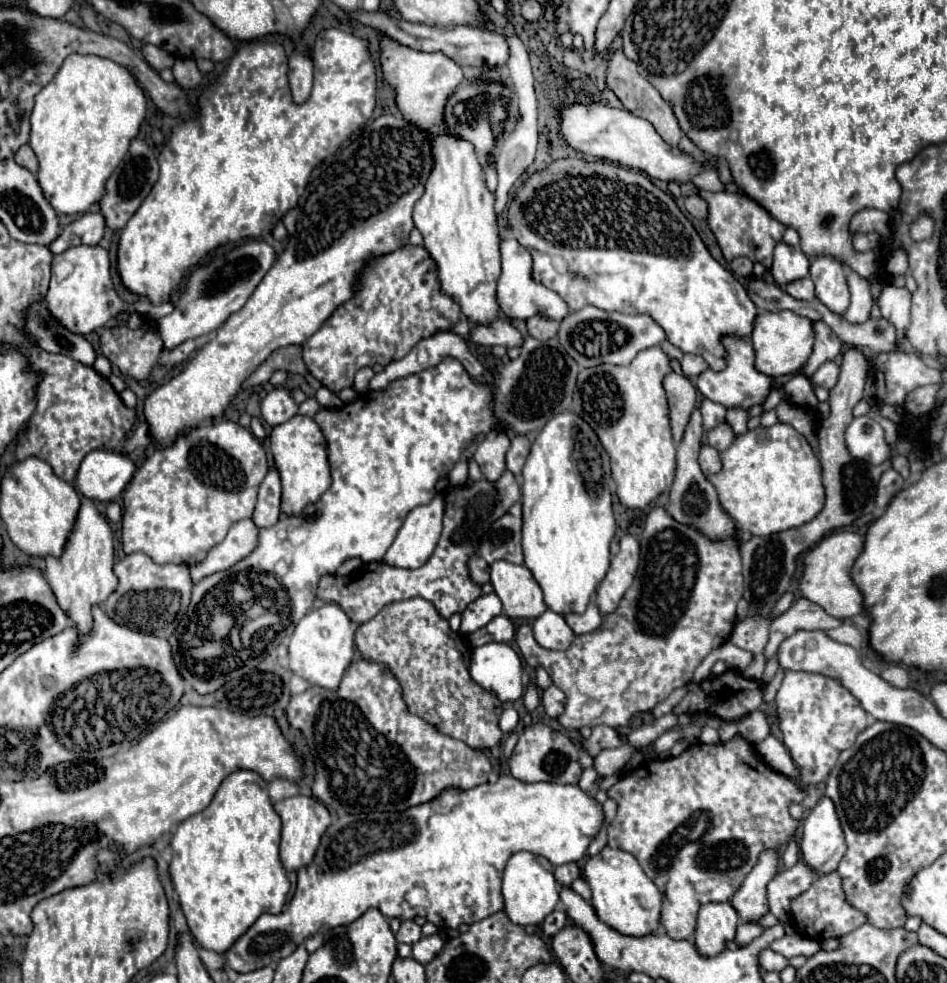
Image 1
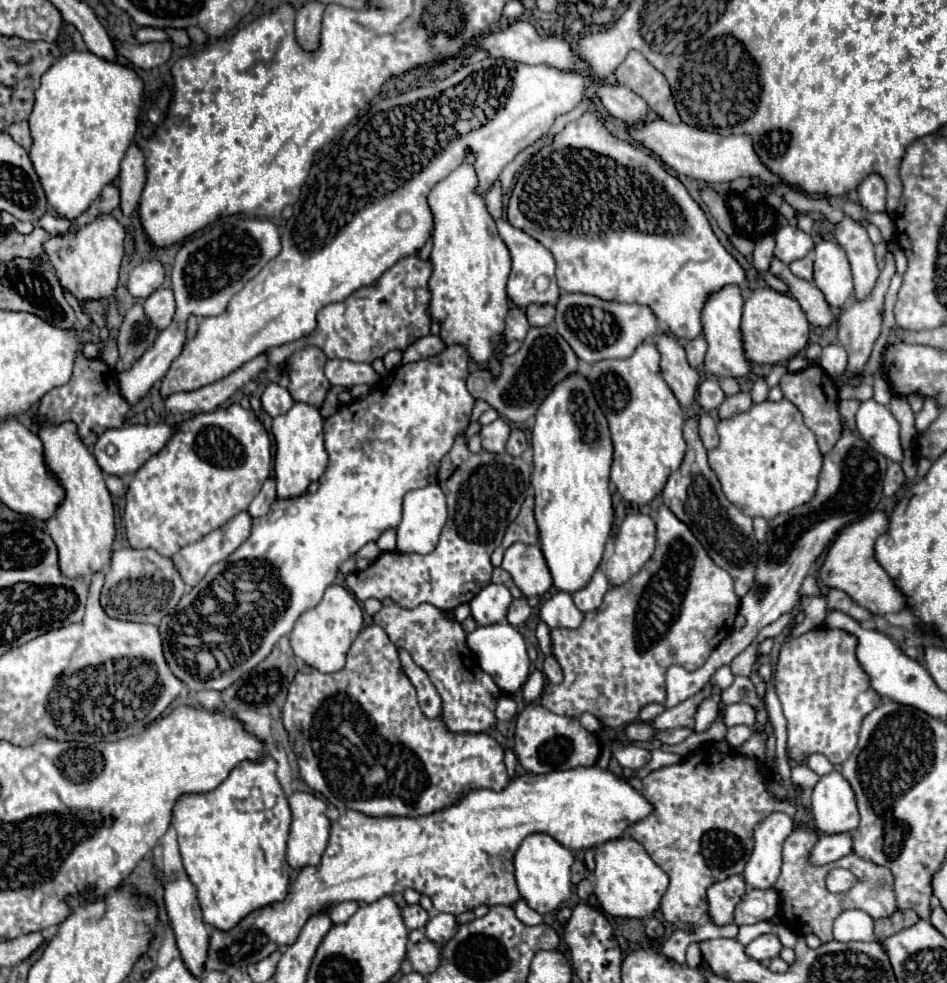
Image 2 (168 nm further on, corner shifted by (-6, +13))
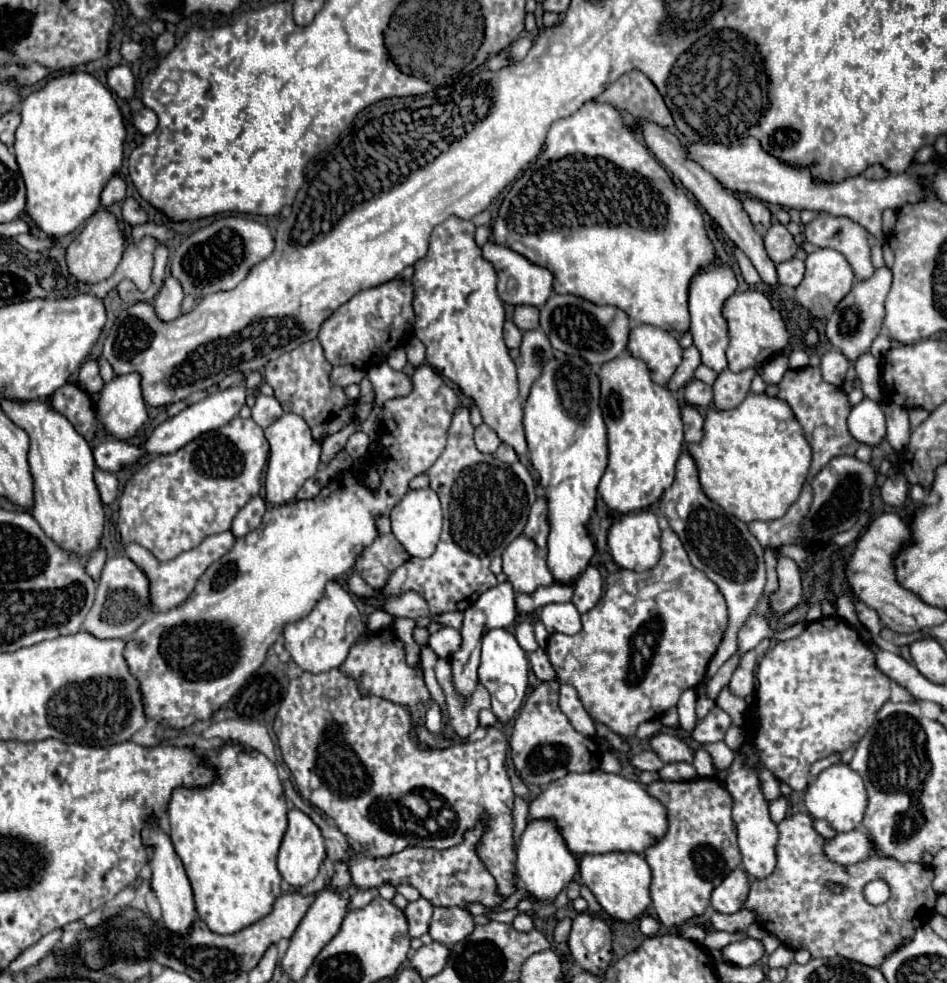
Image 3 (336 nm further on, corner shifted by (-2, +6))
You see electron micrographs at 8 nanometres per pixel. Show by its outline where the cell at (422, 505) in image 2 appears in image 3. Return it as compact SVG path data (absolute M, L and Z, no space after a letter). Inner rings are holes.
M431 488L409 490L407 496L391 512L391 528L393 528L395 538L403 544L409 556L417 556L417 558L429 558L435 552L435 546L441 534L441 522L443 522L441 502Z

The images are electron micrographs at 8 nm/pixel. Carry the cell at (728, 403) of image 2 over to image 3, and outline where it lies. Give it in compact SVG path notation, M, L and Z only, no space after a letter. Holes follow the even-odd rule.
M747 368L743 372L723 370L713 384L715 410L737 408L745 400L745 396L749 394L749 386L751 386L753 376L755 376L755 368Z

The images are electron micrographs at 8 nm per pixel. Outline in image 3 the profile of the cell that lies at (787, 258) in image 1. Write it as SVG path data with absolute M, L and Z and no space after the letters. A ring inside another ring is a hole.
M773 222L773 226L765 232L763 236L765 240L765 248L767 248L767 254L769 258L775 262L775 264L783 264L787 260L791 260L799 246L797 242L793 240L793 236L787 232L787 228L779 222Z

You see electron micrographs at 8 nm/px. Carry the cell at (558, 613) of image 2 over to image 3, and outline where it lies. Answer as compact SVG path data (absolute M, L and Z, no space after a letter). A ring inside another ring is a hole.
M547 604L541 608L541 622L545 624L547 632L563 632L563 634L577 634L581 630L581 620L577 608L567 604Z

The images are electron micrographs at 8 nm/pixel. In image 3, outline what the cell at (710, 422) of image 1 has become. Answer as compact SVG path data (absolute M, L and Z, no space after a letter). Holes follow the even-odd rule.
M691 380L685 386L685 400L691 406L709 408L713 404L713 388L701 380Z

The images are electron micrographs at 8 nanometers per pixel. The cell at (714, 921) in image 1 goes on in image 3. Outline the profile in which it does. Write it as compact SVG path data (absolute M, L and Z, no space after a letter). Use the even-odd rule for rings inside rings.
M743 870L731 872L727 880L723 880L711 894L711 906L715 912L733 914L737 912L749 894L749 876Z

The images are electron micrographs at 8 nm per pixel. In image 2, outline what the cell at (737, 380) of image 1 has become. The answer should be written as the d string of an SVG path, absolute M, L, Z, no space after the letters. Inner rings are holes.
M725 285L723 289L711 293L701 311L701 323L705 323L705 339L707 339L707 357L705 371L713 377L735 377L741 383L751 373L751 363L743 355L741 341L741 307L743 307L743 291L737 285Z

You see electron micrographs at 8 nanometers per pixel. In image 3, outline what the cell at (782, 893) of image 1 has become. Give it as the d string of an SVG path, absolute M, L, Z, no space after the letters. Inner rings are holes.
M863 830L837 834L835 838L825 840L823 850L825 856L835 864L855 864L875 854L871 852L871 842L867 840L867 834Z

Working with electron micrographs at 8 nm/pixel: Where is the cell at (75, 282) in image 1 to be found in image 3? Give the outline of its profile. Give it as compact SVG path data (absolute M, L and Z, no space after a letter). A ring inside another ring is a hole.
M99 210L95 212L85 226L81 228L81 232L75 236L75 240L67 246L67 254L65 254L65 262L67 262L67 270L75 280L87 282L87 284L97 284L101 280L107 280L113 276L117 264L121 262L121 254L125 250L125 238L117 228L117 218L107 212L107 210Z

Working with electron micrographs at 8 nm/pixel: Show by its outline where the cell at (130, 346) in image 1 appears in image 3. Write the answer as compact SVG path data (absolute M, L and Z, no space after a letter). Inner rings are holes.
M169 276L153 300L153 310L159 320L171 322L181 316L181 302L183 302L183 290L179 288L179 282L173 276Z

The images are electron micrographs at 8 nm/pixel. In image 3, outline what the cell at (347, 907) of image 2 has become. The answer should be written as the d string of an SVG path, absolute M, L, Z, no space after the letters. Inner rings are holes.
M353 890L351 892L351 900L349 900L349 910L357 910L357 908L365 908L373 898L377 896L377 890Z

